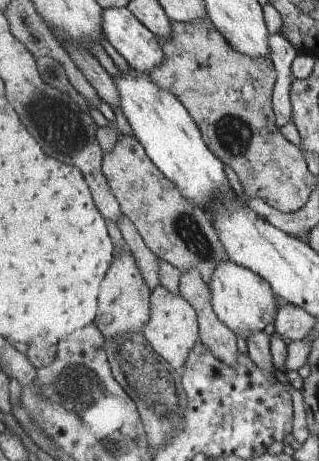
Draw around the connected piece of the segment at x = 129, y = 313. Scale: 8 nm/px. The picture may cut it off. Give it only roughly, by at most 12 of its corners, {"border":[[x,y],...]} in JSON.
{"border":[[123,245],[101,280],[94,324],[142,331],[151,289]]}

